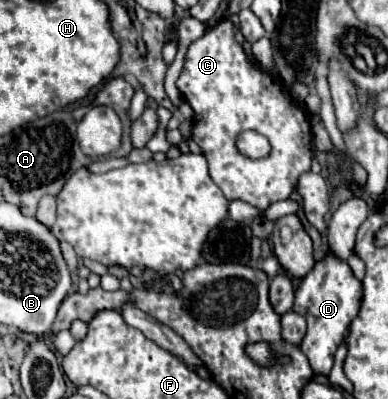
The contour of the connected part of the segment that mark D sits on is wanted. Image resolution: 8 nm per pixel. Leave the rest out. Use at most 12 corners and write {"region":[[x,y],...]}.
{"region":[[333,253],[295,291],[301,351],[329,375],[357,317],[361,281]]}

